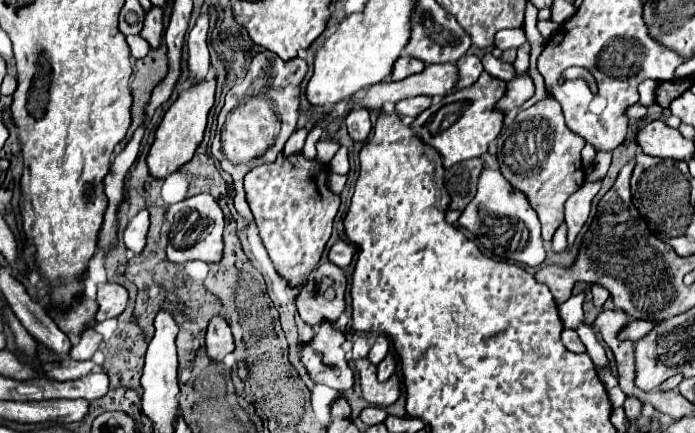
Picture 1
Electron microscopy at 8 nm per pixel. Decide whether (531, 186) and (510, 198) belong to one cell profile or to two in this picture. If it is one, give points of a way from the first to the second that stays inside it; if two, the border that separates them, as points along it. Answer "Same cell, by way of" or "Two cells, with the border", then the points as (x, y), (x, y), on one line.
Two cells, with the border (499, 169), (503, 177), (515, 189), (520, 189), (527, 195), (531, 207), (537, 212), (541, 224), (542, 238), (544, 244), (547, 245)

